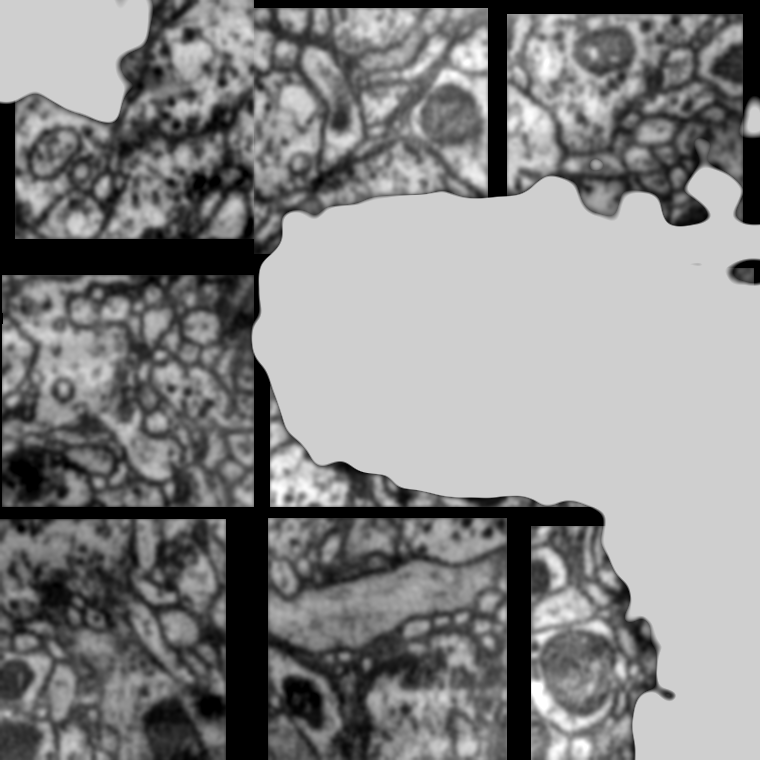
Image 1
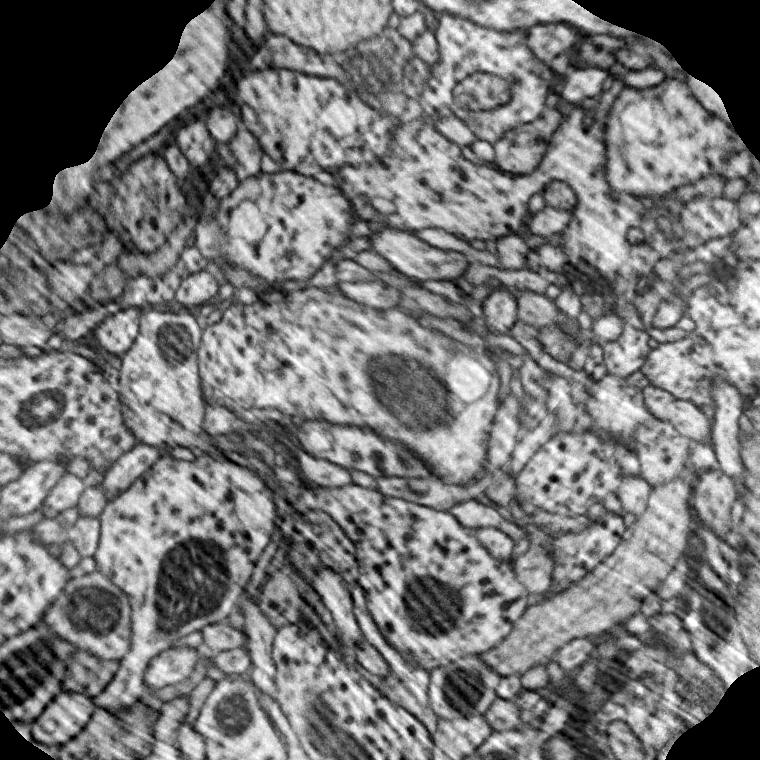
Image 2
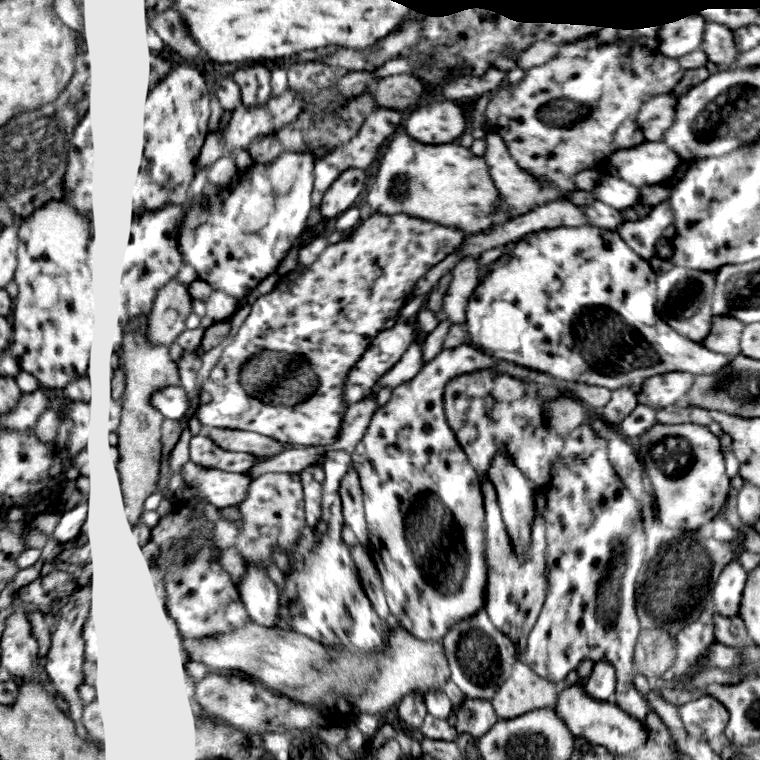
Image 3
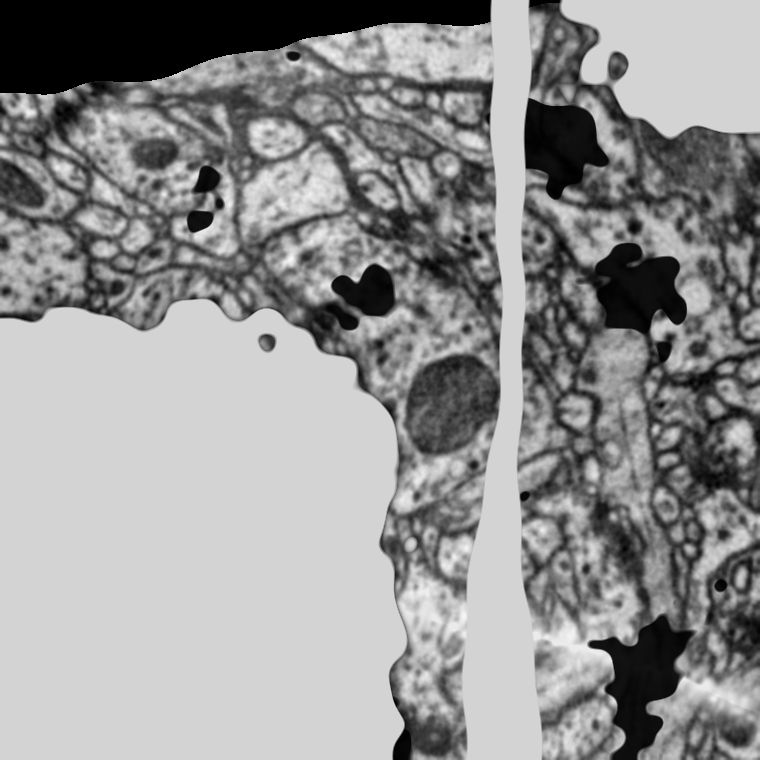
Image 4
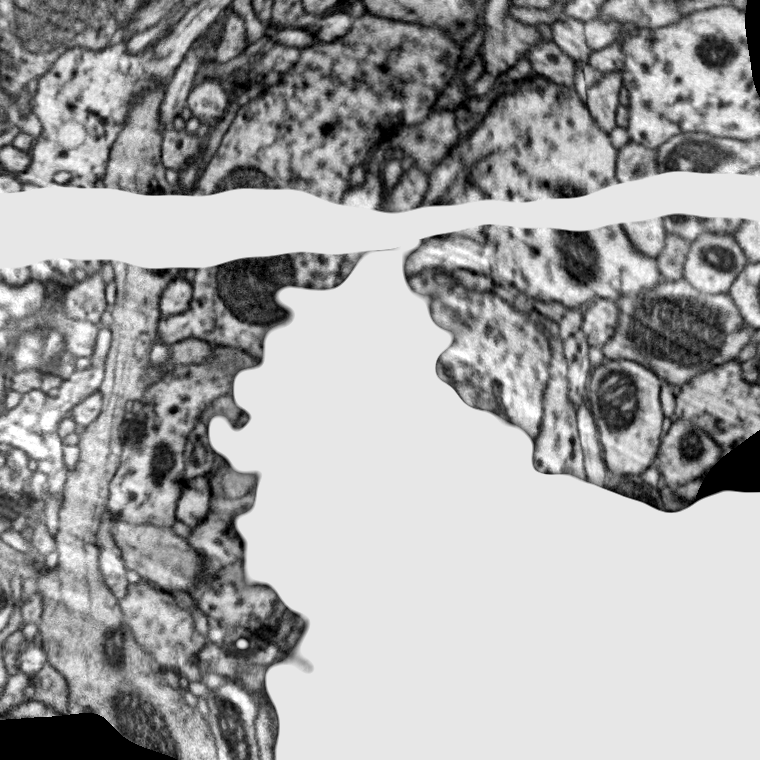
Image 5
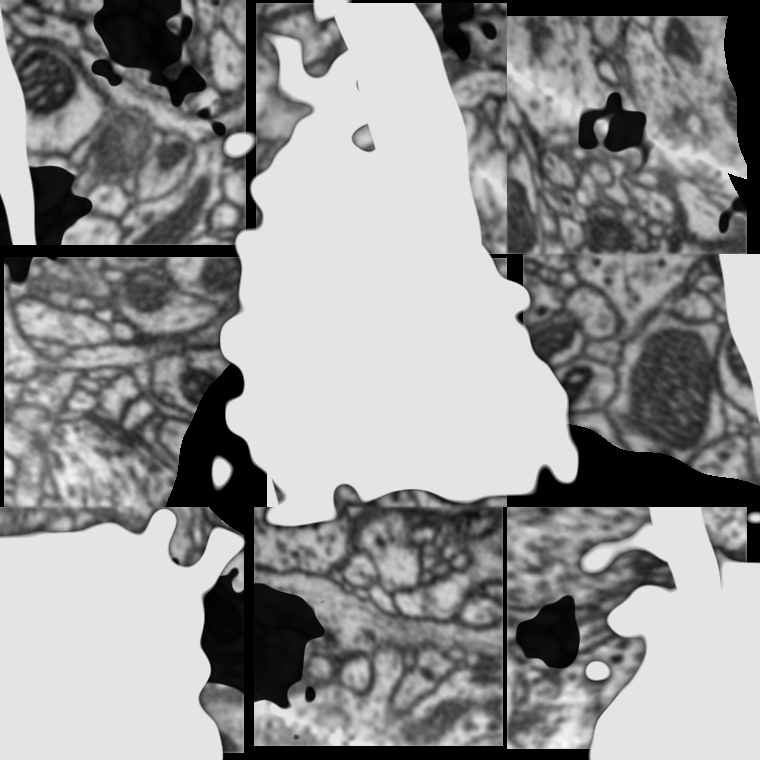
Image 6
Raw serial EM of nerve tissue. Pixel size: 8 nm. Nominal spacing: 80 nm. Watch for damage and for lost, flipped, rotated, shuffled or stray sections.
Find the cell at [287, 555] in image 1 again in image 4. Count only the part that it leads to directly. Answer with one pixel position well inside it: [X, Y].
[457, 555]

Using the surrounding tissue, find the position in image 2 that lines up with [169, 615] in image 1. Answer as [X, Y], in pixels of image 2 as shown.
[711, 469]

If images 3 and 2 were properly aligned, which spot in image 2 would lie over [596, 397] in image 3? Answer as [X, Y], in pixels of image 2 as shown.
[240, 616]

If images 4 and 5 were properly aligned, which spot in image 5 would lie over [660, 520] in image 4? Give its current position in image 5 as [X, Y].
[94, 415]

